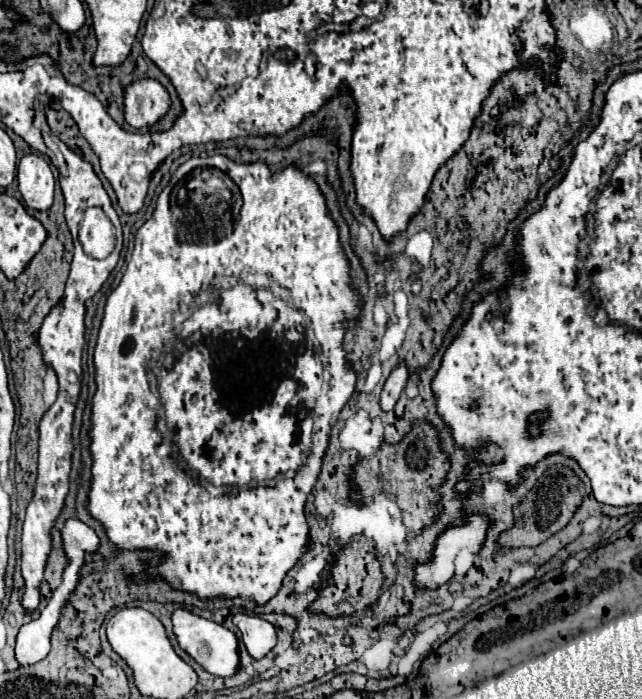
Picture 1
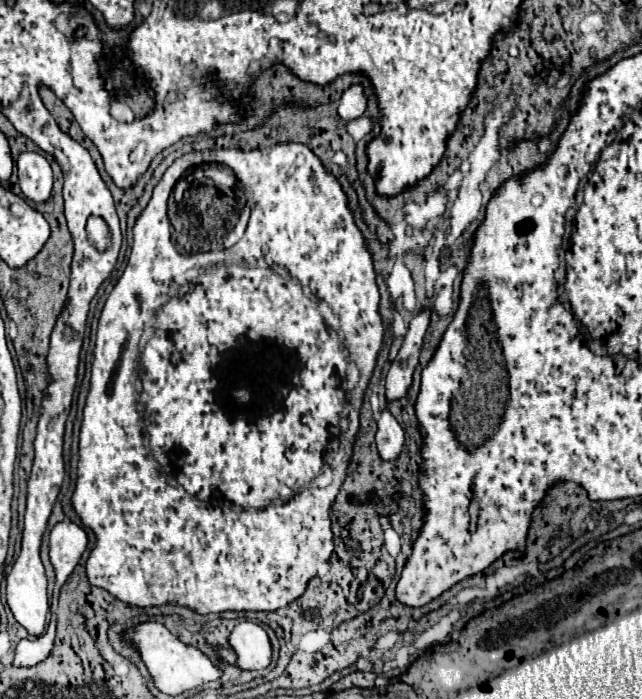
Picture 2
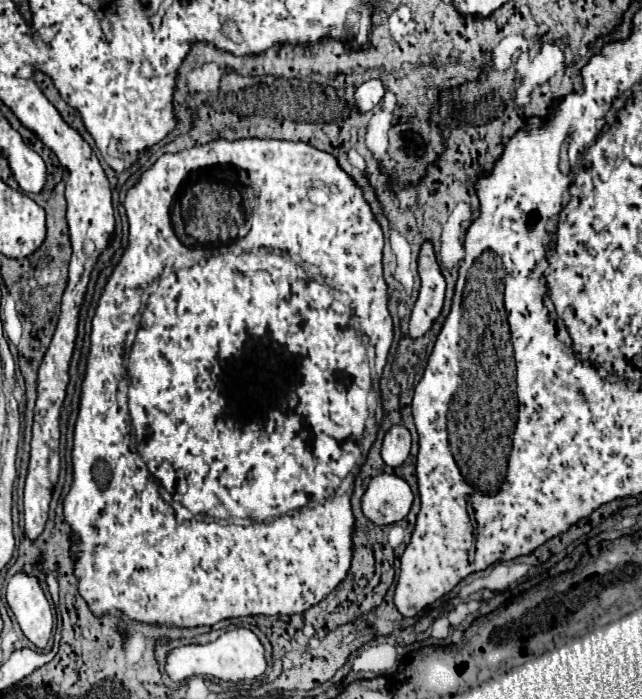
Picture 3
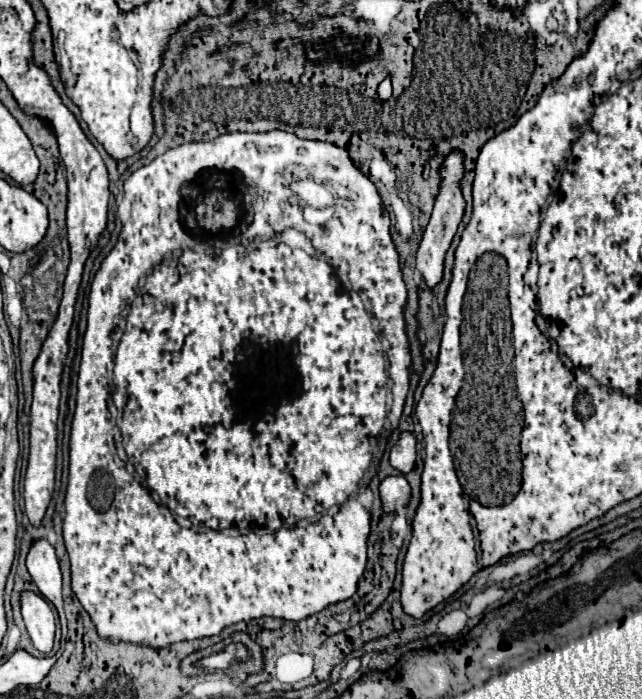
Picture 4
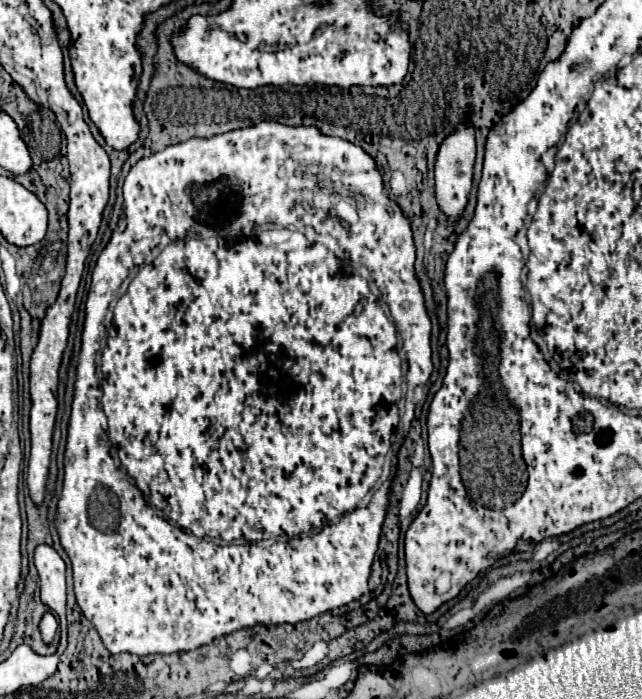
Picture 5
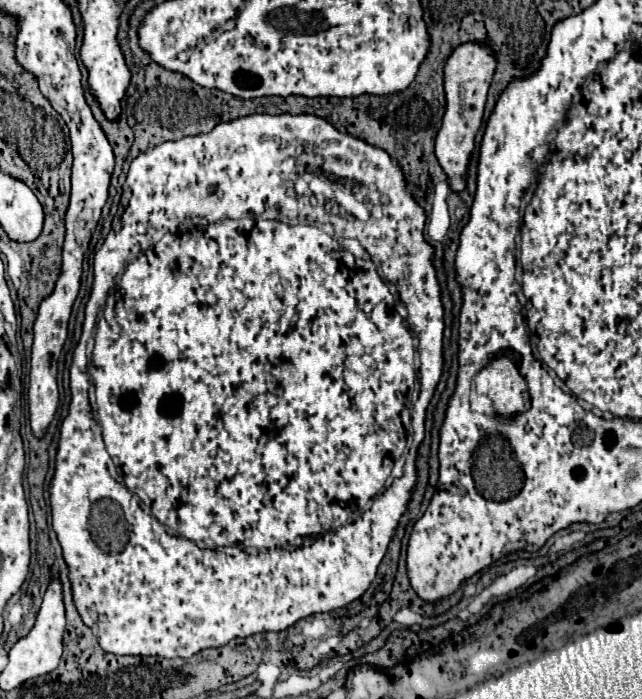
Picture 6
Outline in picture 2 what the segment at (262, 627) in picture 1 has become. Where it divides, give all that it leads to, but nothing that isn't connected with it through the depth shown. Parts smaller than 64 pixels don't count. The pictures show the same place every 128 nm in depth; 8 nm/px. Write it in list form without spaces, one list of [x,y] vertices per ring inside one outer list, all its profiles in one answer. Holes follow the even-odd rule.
[[[254,622],[236,624],[230,634],[230,648],[236,654],[236,666],[240,670],[264,670],[272,658],[268,634]]]

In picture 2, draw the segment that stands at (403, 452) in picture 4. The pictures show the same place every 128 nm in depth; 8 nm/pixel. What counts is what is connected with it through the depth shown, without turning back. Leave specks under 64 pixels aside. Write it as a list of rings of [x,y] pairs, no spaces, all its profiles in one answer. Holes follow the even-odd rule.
[[[384,410],[378,420],[376,446],[378,446],[380,458],[390,460],[390,462],[394,462],[404,448],[404,430],[388,410]]]

